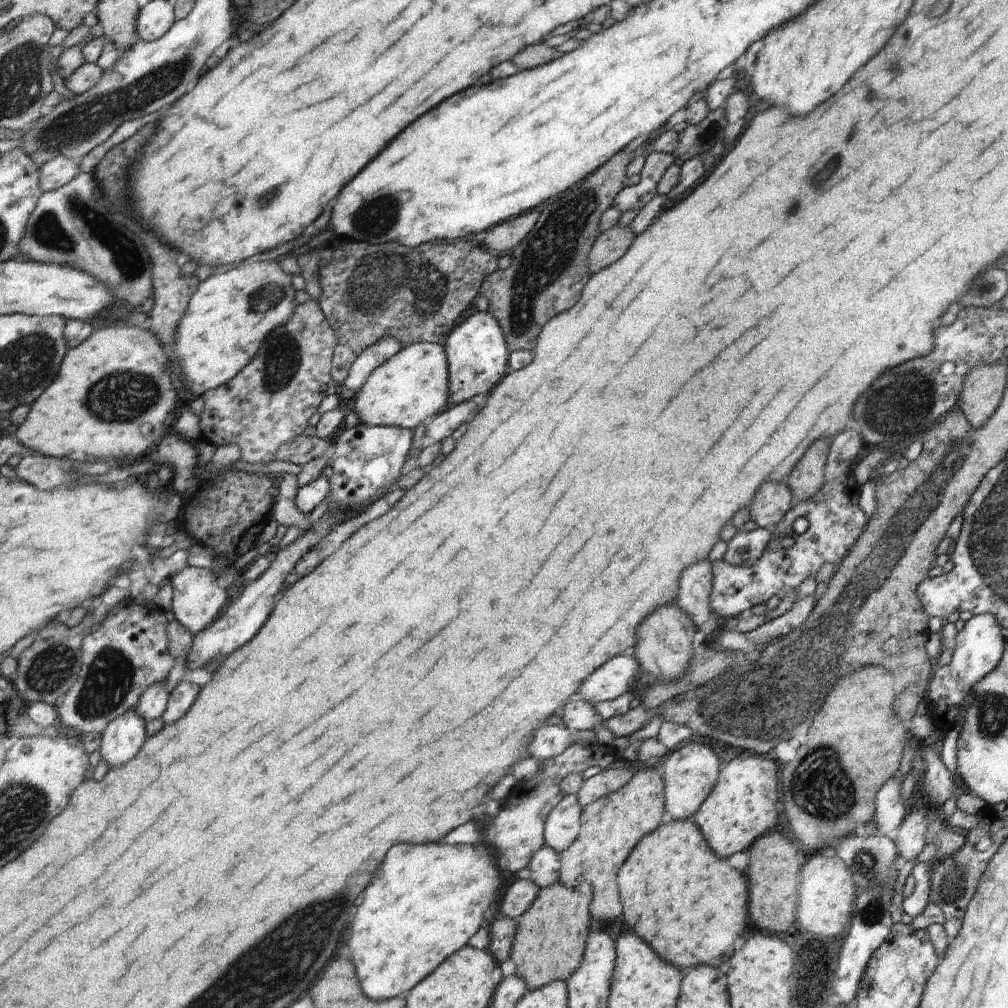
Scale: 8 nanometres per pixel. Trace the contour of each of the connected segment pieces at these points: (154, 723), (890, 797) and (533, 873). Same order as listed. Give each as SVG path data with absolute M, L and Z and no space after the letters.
M183 679L171 692L171 699L168 701L166 712L161 719L147 721L147 736L153 736L155 732L159 732L163 726L177 722L179 718L183 718L183 714L187 714L189 706L193 706L197 702L201 688L193 682Z
M893 775L882 784L874 796L875 834L891 840L909 809L909 803L904 802L899 793L901 783L897 782L897 778Z
M546 846L533 856L528 870L530 879L543 889L559 882L562 876L561 868L563 864L560 854Z

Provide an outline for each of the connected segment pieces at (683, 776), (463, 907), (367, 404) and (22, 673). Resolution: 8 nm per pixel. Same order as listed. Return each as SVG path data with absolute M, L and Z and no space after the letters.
M691 740L679 749L667 754L661 772L666 784L666 811L670 812L675 820L687 820L695 814L699 805L711 792L717 780L719 760L715 758L715 754L707 746Z
M399 844L395 846L375 876L375 884L367 888L365 902L357 912L357 920L351 926L347 947L349 958L355 966L363 994L375 1002L406 997L426 980L451 956L470 945L471 938L479 932L485 920L485 912L491 912L491 904L501 890L501 872L495 866L491 852L481 854L471 844Z
M421 342L402 349L396 356L379 366L367 380L366 386L355 394L354 411L360 416L360 422L369 427L391 426L414 430L421 423L427 423L448 406L449 391L449 360L446 348L438 343Z
M53 620L37 634L38 638L29 646L18 660L19 678L12 682L25 705L45 702L53 706L59 705L79 680L82 670L81 644L85 640L87 624L77 628L69 628L59 620Z

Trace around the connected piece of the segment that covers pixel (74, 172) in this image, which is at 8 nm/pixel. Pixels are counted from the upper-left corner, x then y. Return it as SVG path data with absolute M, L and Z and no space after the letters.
M57 156L55 160L40 168L40 186L43 193L60 190L70 184L81 172L78 162L65 156Z

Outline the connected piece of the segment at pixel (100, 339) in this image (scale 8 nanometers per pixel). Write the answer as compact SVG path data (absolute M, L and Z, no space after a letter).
M147 325L142 326L109 326L109 328L102 327L97 329L94 334L80 346L70 348L66 360L62 364L63 372L61 378L59 375L55 377L55 384L51 384L39 400L31 405L31 412L23 424L18 426L14 439L19 441L25 448L29 448L38 455L44 457L58 457L67 458L79 462L97 463L101 461L108 461L114 463L117 460L128 459L137 460L140 456L146 457L148 453L154 450L155 446L162 442L162 439L169 434L174 414L177 412L177 392L173 388L173 380L171 380L171 373L174 370L171 360L164 352L164 346L160 343L154 333L147 329Z

